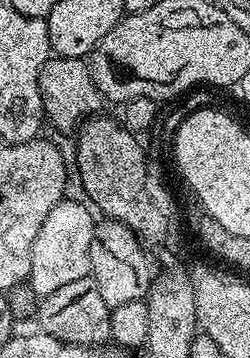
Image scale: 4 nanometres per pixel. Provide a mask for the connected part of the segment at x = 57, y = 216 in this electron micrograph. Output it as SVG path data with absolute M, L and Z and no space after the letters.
M83 200L80 201L59 201L54 211L46 215L45 222L34 238L34 247L30 247L30 275L27 284L32 286L37 298L50 295L50 291L58 291L58 287L65 283L74 283L74 279L82 279L91 274L90 239L94 239L96 221L92 217L93 210Z

